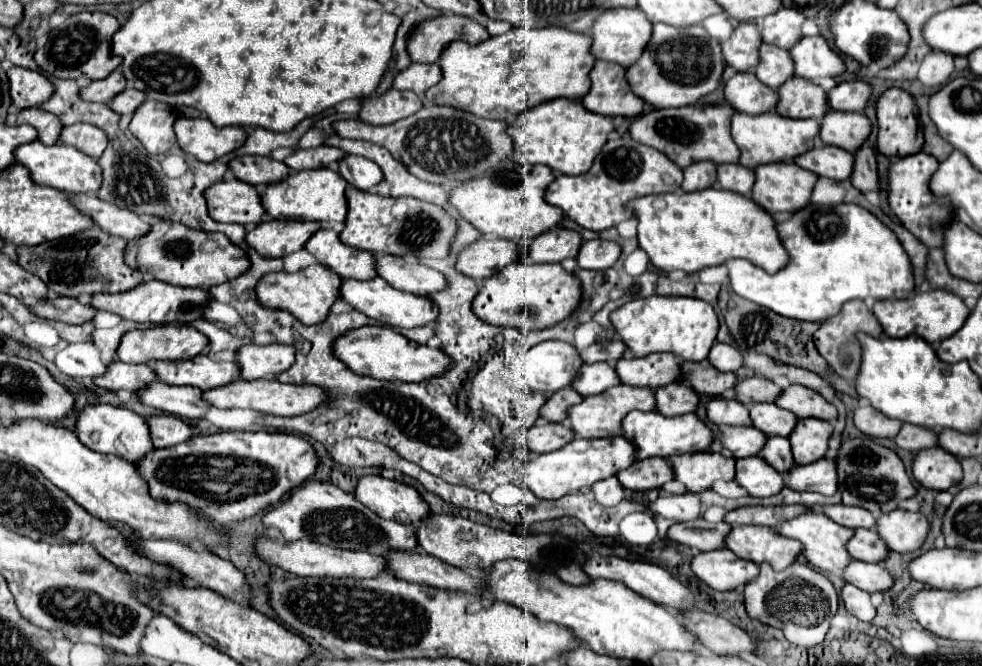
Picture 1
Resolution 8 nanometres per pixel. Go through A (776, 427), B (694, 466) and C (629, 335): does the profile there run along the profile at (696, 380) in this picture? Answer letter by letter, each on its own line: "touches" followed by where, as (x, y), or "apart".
A: apart
B: apart
C: touches (694, 361)

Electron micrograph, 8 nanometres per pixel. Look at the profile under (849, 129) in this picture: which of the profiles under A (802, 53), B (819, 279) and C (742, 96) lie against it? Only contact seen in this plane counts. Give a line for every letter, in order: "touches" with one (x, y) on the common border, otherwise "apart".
A: apart
B: apart
C: apart

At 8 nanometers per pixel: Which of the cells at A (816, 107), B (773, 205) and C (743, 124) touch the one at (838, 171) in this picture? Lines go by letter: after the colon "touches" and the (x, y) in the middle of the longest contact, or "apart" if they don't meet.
A: apart
B: touches (806, 169)
C: touches (806, 152)

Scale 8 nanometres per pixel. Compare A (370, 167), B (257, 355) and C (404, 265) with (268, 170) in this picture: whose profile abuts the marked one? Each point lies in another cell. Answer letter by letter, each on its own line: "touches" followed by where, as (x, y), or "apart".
A: apart
B: apart
C: apart

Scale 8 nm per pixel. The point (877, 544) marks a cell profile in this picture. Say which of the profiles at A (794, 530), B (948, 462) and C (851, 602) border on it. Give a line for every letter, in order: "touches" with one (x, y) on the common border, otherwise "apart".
A: touches (847, 545)
B: apart
C: apart

